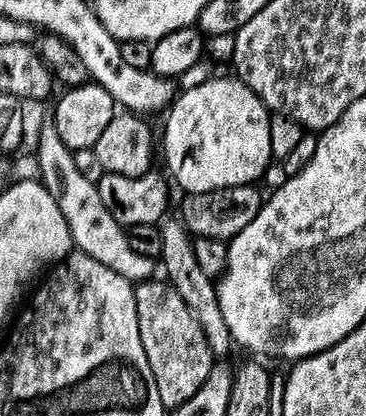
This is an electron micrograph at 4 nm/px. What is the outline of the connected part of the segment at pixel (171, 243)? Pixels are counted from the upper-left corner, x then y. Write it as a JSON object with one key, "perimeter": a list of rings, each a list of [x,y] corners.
{"perimeter":[[[166,218],[160,224],[160,242],[162,254],[160,264],[166,267],[165,279],[184,298],[184,306],[192,310],[196,322],[200,322],[200,330],[204,330],[204,338],[208,338],[208,346],[216,358],[226,358],[230,348],[235,347],[232,334],[228,330],[228,322],[224,322],[224,310],[220,310],[218,301],[218,290],[215,281],[205,275],[200,270],[199,263],[196,260],[196,253],[193,250],[193,239],[189,232],[186,231],[186,225],[181,219]]]}

